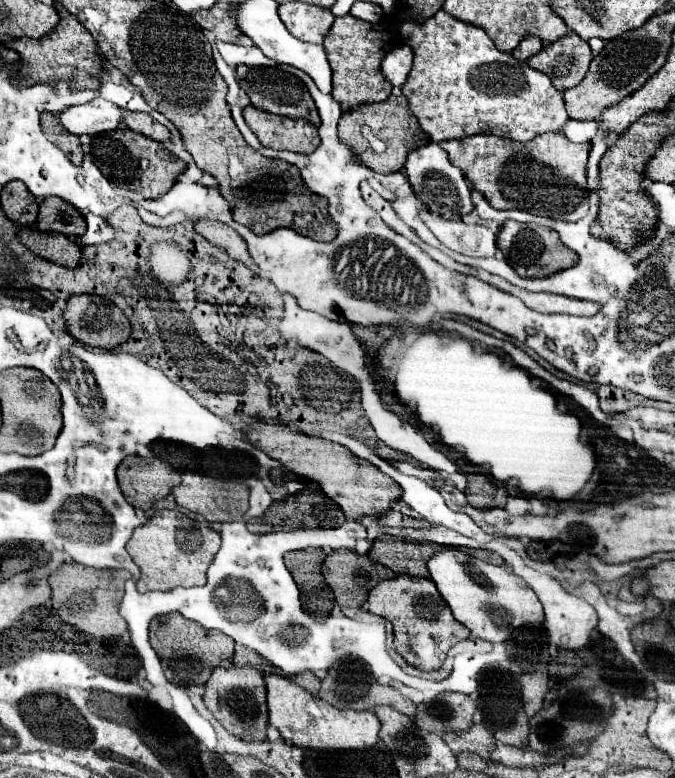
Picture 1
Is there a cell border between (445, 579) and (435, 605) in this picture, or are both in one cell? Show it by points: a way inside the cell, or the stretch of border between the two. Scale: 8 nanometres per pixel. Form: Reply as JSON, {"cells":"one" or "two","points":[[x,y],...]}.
{"cells":"two","points":[[430,579],[437,586],[441,596],[447,601],[452,617],[455,617],[456,621],[459,621],[460,625],[464,626],[464,629],[469,630]]}

